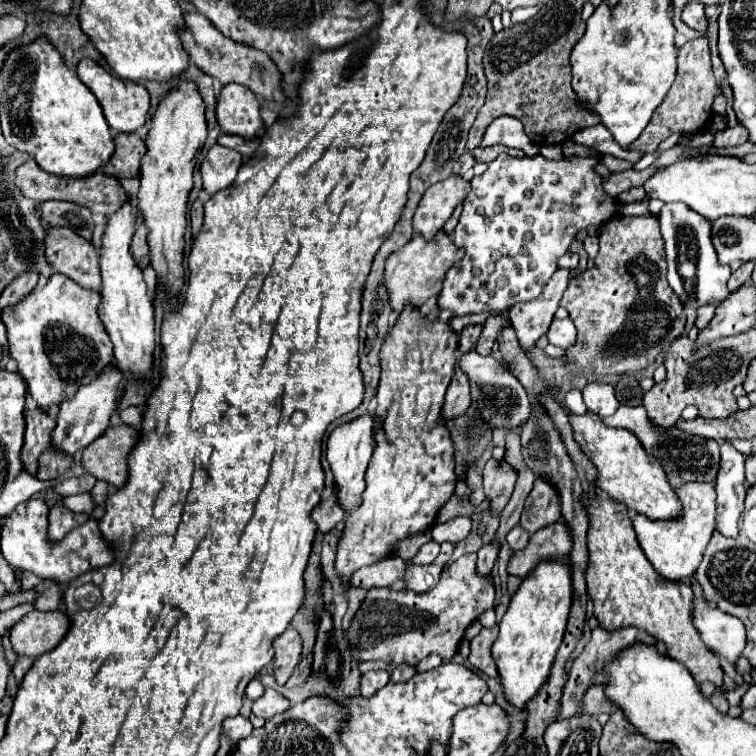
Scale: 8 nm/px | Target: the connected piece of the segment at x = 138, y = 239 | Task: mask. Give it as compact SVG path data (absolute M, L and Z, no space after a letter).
M139 225L133 241L131 241L131 251L133 255L137 257L141 269L145 269L149 265L149 245L147 245L147 227L145 225Z

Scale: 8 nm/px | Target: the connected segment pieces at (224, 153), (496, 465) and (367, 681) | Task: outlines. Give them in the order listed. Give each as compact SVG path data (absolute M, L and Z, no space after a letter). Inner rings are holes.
M213 145L199 165L199 171L203 177L203 189L209 195L221 189L227 189L233 183L241 163L243 163L241 153L221 145Z
M495 459L487 461L483 469L483 485L493 515L501 517L501 511L515 489L515 481L517 481L517 471L507 461L495 461Z
M367 671L367 673L363 673L363 679L361 679L361 695L363 697L371 697L387 681L389 681L389 673L387 671Z

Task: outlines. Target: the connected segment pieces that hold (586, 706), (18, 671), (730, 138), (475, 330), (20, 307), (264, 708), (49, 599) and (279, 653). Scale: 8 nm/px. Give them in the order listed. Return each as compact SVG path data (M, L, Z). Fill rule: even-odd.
M591 685L583 695L583 713L585 715L601 715L601 713L613 713L615 707L603 697L603 685Z
M19 657L17 661L15 661L15 665L13 665L13 675L15 675L15 679L17 679L17 683L21 683L23 681L23 677L25 677L26 673L33 665L33 658L30 657Z
M737 123L735 127L729 127L729 129L725 129L725 131L719 131L719 133L715 133L715 147L735 147L735 145L741 145L741 143L745 143L749 139L749 131L741 125L741 123Z
M469 325L469 327L465 327L461 331L461 335L459 335L459 351L461 353L469 353L475 347L479 335L481 335L481 325Z
M53 273L43 287L35 287L25 299L21 299L21 303L11 305L11 309L3 309L1 321L7 327L9 353L17 361L19 373L25 379L35 403L41 409L55 411L55 407L63 399L73 397L73 393L81 383L91 383L99 375L99 371L111 365L113 347L111 347L109 335L105 333L103 321L97 313L99 301L101 301L99 291L83 289L63 273Z
M265 689L265 693L253 703L253 713L263 719L271 719L273 715L283 713L287 709L289 709L289 701L275 689Z
M41 581L35 585L35 593L37 597L33 601L33 607L37 611L55 611L63 595L63 585L57 585L57 581Z
M287 627L287 631L273 641L273 649L275 649L275 657L273 657L275 671L273 671L273 675L275 675L279 685L285 685L287 679L291 677L297 661L299 661L299 655L301 655L299 633L293 627Z

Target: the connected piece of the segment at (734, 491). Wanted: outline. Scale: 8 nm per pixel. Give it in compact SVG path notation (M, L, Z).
M721 443L721 465L715 479L717 521L715 531L737 537L737 521L745 503L745 457L729 443Z

